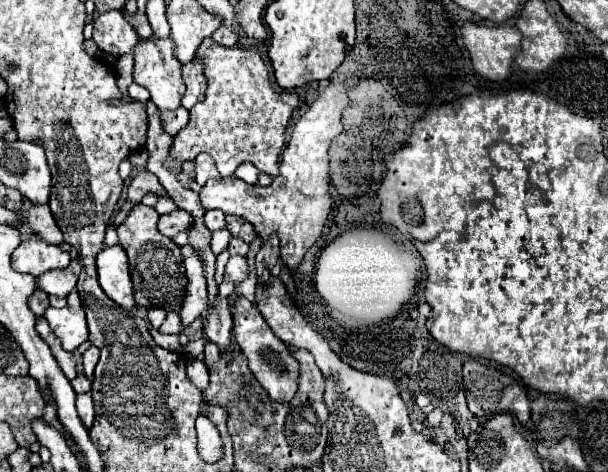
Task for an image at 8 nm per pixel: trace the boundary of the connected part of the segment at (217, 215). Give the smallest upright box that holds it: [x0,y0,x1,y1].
[205,211,227,231]

